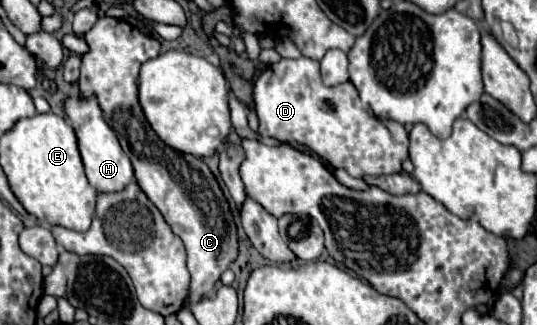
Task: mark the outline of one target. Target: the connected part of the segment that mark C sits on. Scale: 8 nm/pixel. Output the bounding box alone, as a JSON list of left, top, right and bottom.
[80,17,238,309]

